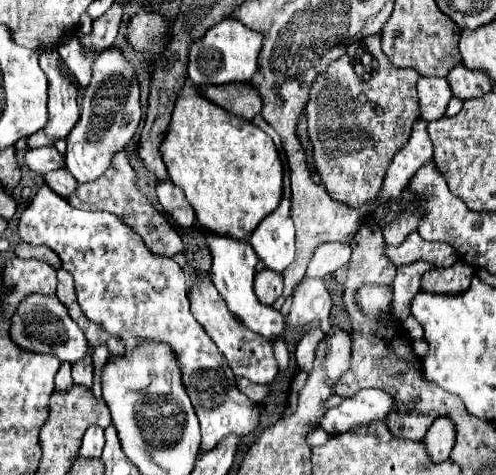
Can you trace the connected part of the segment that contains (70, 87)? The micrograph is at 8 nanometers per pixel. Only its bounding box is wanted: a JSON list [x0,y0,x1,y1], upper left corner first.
[28,50,78,148]

